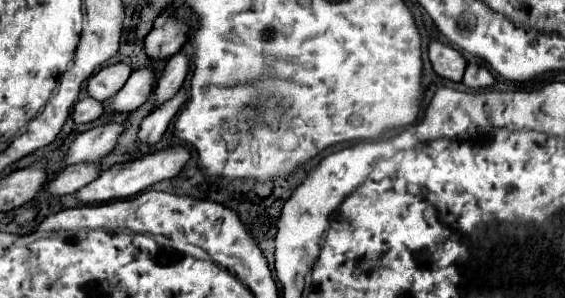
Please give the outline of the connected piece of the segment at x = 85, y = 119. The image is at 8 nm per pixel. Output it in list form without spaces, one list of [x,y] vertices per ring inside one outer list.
[[[85,97],[83,101],[75,103],[73,121],[75,123],[89,123],[89,121],[95,121],[97,117],[101,117],[101,113],[103,113],[103,103],[93,97]]]

